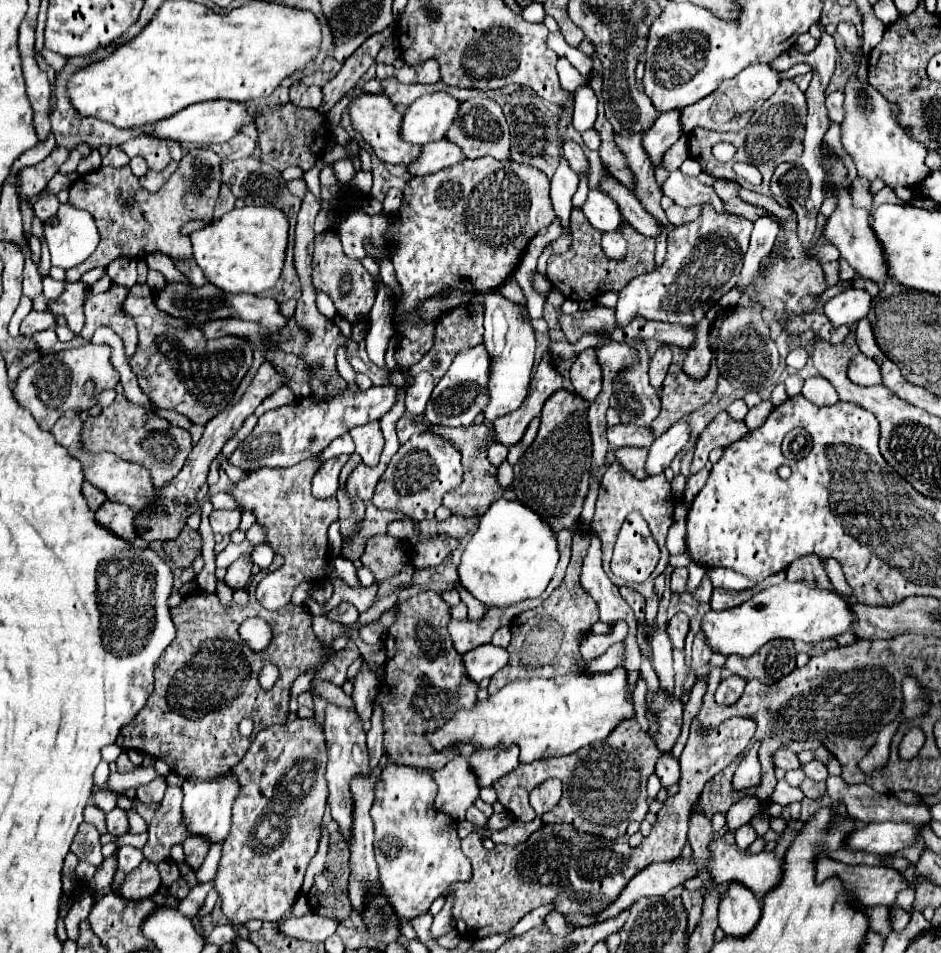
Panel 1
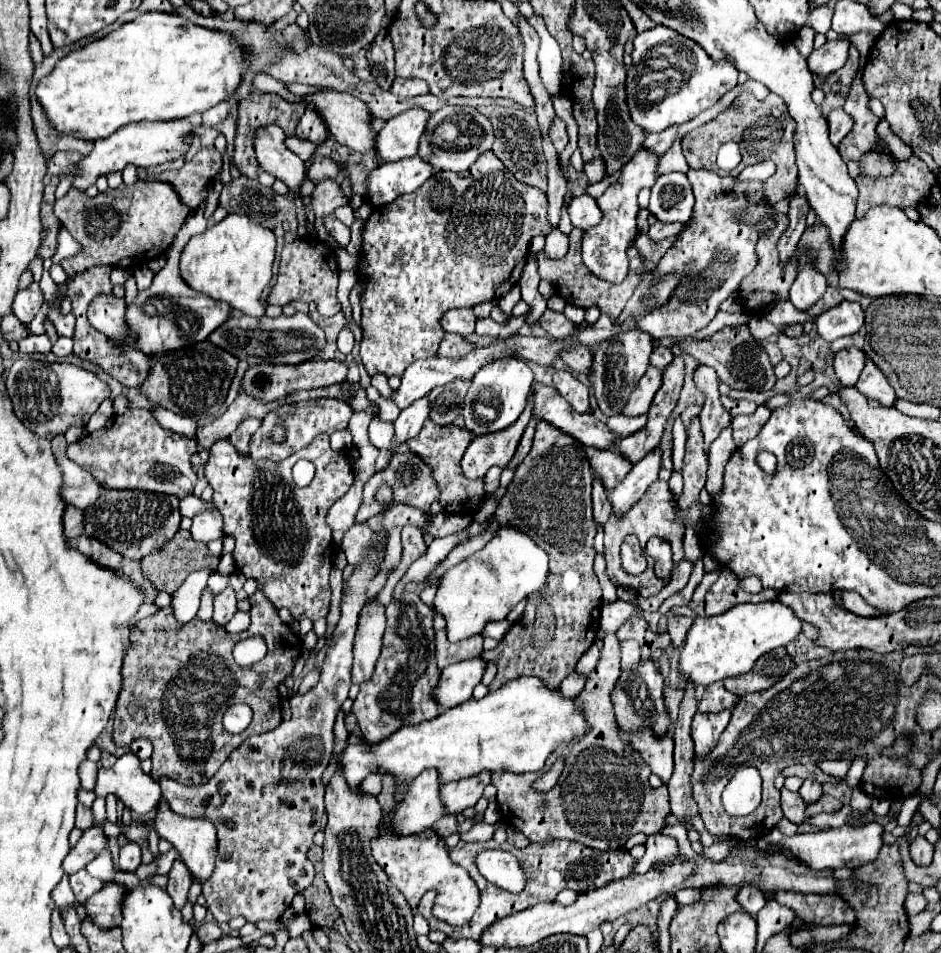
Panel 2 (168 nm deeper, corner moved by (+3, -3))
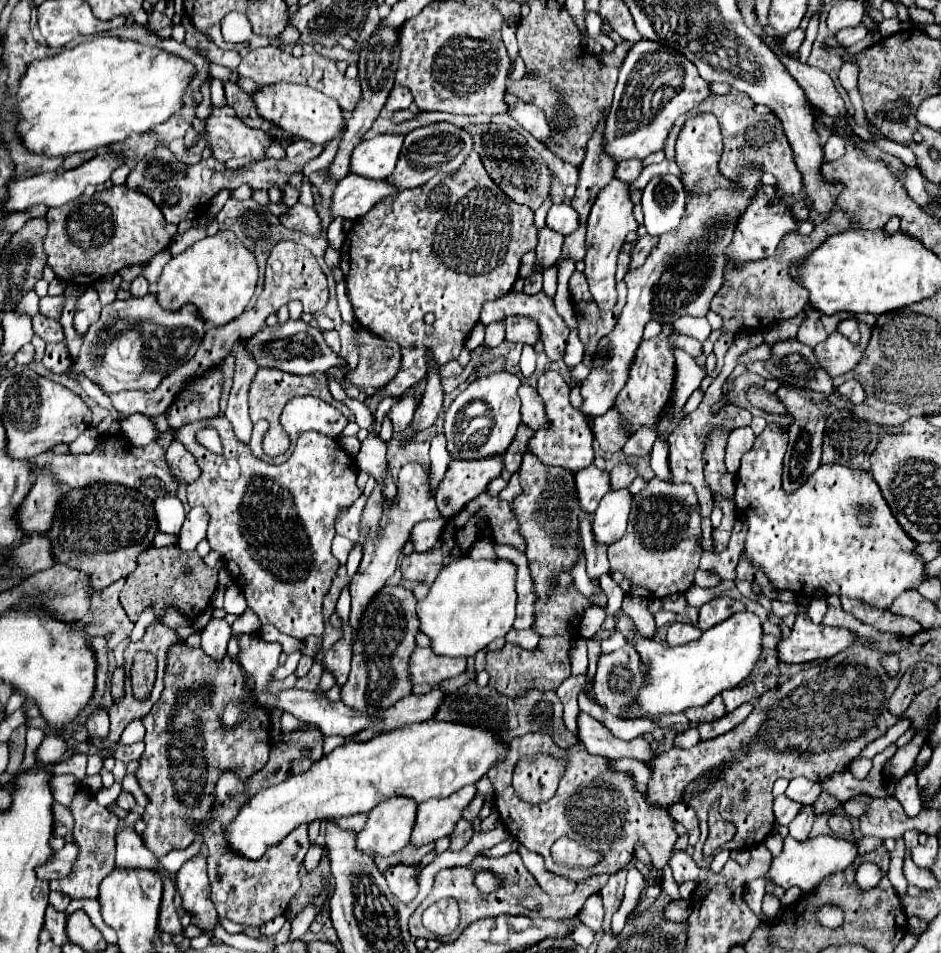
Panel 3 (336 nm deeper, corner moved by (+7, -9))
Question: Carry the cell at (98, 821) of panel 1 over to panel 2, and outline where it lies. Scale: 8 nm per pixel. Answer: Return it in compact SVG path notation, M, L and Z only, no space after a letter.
M83 804L77 806L77 820L75 820L75 826L77 826L79 830L85 830L85 828L91 826L91 810L85 808Z

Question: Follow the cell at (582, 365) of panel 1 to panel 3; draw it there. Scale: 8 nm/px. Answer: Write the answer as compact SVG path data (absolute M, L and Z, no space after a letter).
M549 370L549 372L543 372L539 376L537 392L541 394L541 398L545 402L545 410L547 410L551 428L535 432L527 450L537 454L539 460L545 462L545 464L563 466L563 468L573 470L573 472L581 470L583 466L589 466L593 462L593 432L589 430L587 420L583 418L583 414L579 410L575 410L569 402L571 386L565 382L565 378L559 372Z

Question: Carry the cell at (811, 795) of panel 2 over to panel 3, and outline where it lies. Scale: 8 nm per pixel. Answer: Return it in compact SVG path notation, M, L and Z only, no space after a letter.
M803 804L801 812L795 816L795 820L789 824L789 836L793 836L795 840L807 840L809 832L811 832L811 824L813 824L813 806L811 804Z

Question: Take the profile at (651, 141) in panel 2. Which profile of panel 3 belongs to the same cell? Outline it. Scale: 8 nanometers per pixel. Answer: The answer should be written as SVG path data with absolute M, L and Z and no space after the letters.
M633 158L633 160L623 160L617 164L615 176L621 178L623 182L635 182L639 178L639 174L643 172L643 162Z

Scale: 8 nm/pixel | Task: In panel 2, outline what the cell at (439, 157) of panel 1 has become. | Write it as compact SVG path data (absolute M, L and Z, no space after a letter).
M419 156L393 164L379 164L371 174L367 174L365 200L375 208L391 204L395 198L415 192L431 176L433 168Z

